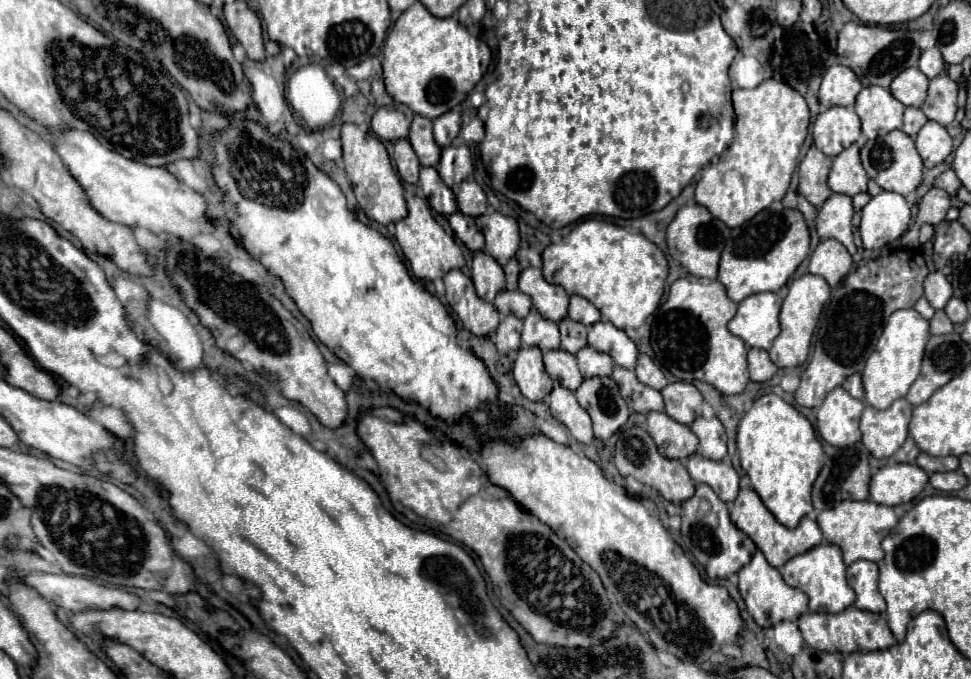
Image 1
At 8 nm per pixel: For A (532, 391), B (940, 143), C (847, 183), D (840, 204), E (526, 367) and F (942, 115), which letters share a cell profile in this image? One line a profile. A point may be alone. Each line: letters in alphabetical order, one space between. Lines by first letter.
A E
B
C
D
F

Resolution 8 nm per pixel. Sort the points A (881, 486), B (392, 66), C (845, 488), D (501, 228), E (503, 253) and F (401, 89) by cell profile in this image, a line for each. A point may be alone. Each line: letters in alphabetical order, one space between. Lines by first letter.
A
B F
C
D E

